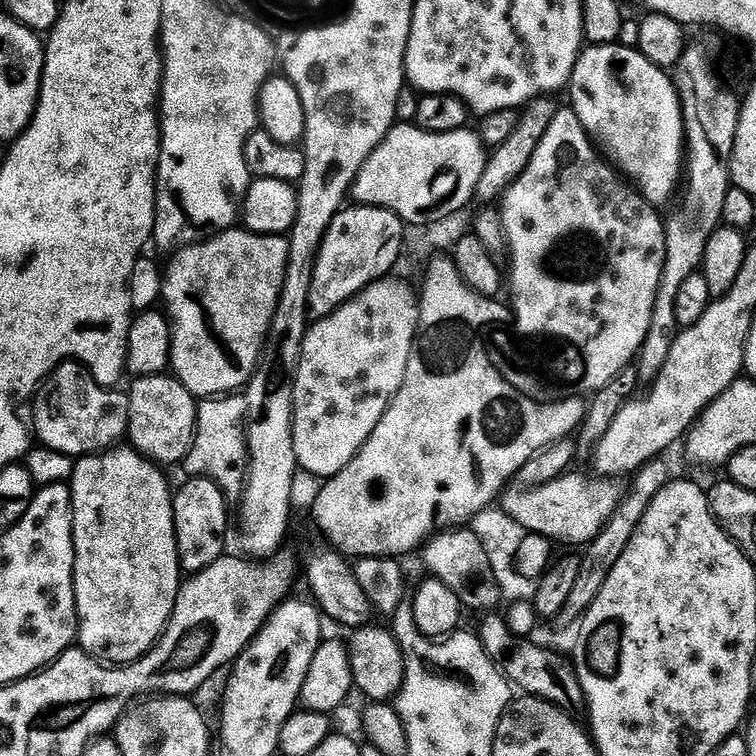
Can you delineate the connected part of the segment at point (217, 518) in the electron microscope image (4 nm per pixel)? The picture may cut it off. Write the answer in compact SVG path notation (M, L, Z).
M188 478L185 481L181 488L175 489L172 509L181 569L185 573L195 574L206 570L211 564L218 562L220 556L225 555L224 535L228 532L230 500L214 480Z

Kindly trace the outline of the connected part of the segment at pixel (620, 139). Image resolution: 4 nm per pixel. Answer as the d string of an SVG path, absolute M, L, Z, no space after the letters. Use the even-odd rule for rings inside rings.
M617 42L585 47L574 66L570 81L570 107L578 114L585 132L646 200L657 206L673 199L685 167L683 110L680 106L680 92L675 83L672 85L671 79L673 77L665 69L651 64L639 50L626 48Z

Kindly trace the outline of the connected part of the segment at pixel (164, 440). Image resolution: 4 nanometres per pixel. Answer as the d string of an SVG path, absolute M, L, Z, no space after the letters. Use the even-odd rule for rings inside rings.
M172 374L138 376L131 383L132 389L128 388L126 392L129 398L128 434L131 447L154 464L183 465L196 441L197 397Z

